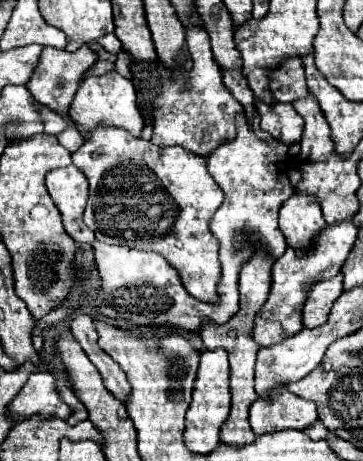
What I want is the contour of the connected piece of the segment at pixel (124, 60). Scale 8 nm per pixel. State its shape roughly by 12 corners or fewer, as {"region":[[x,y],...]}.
{"region":[[127,52],[117,54],[115,70],[133,80],[129,69],[131,57]]}

